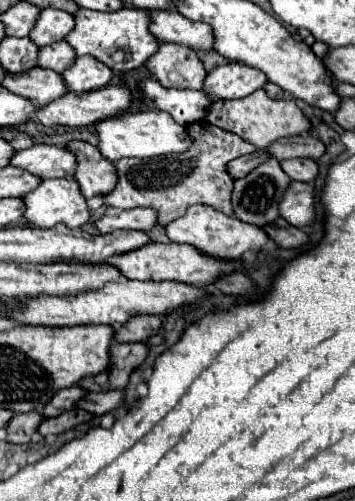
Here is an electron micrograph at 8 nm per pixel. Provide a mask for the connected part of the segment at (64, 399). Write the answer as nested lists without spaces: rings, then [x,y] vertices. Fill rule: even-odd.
[[[80,387],[60,389],[60,391],[46,403],[46,407],[42,409],[42,415],[44,415],[44,417],[58,417],[58,415],[62,415],[64,411],[74,409],[74,403],[80,401],[84,395],[86,395],[86,391],[80,389]]]

